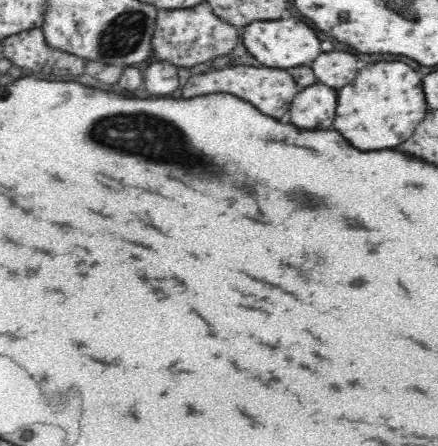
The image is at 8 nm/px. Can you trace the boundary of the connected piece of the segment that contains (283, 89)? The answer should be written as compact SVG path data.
M243 63L192 73L186 79L186 84L184 89L182 89L182 97L188 99L188 97L194 97L194 95L208 95L208 93L232 93L232 95L252 103L252 106L260 110L264 115L280 119L290 109L292 100L302 89L304 87L298 85L295 78L286 69L268 67L266 65L256 67L244 65Z

